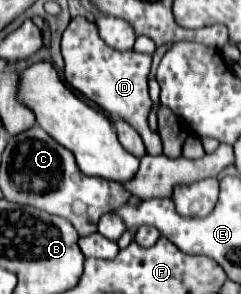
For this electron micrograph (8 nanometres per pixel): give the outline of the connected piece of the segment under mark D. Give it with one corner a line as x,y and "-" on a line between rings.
85,17
71,19
61,39
61,53
65,59
65,73
63,73
65,81
77,91
81,91
87,99
97,103
101,109
105,109
107,113
119,115
129,125
133,125
141,135
149,155
161,155
161,137
155,135
147,125
147,115
153,105
147,91
151,55
139,53
135,49
119,51
107,47
107,43
103,43
103,39
99,37
97,25
87,21

